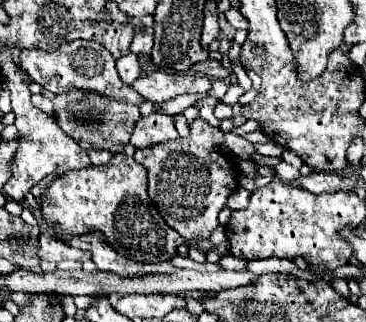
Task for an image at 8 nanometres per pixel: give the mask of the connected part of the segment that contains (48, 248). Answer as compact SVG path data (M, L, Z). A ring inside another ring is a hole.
M43 233L39 237L39 257L45 259L45 261L53 261L53 263L59 263L63 259L87 261L89 259L89 251L81 251L81 249L75 249L71 245L61 245L61 241L57 241L51 235Z

